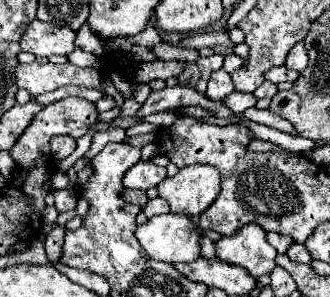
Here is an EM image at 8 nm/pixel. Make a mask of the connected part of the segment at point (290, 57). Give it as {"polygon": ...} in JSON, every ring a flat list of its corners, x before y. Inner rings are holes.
{"polygon":[[297,43,297,45,287,53,285,67,287,67,287,69,295,69,295,71,303,71,303,69,307,67,307,53,305,53,303,43]]}

